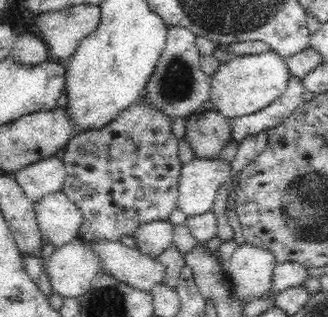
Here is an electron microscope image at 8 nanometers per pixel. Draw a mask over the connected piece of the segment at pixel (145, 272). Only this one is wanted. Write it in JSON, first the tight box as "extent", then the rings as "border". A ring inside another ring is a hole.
{"extent":[90,240,167,292],"border":[[[101,240],[101,242],[90,242],[91,247],[99,253],[101,257],[101,270],[107,272],[124,284],[129,284],[132,288],[139,288],[146,292],[151,291],[157,284],[165,282],[167,265],[160,263],[154,256],[141,252],[139,247],[129,248],[121,244],[118,240]]]}

